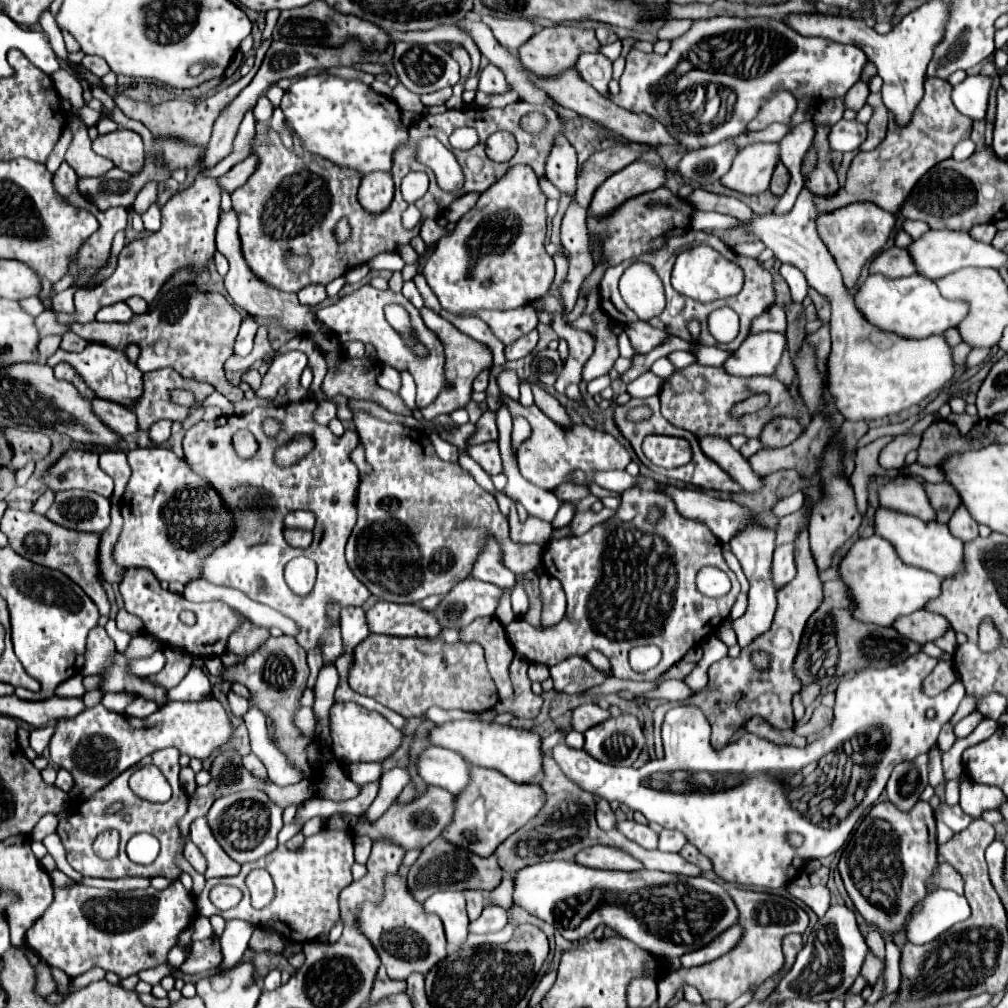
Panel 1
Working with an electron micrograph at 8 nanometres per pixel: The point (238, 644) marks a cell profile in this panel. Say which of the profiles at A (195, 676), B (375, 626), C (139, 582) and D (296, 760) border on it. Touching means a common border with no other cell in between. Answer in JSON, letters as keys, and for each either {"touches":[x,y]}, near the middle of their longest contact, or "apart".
{"A":"apart","B":"apart","C":{"touches":[232,632]},"D":{"touches":[258,647]}}

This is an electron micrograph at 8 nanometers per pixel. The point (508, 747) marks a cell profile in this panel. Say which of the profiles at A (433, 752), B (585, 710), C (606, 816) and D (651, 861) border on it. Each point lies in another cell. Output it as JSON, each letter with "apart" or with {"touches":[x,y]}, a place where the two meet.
{"A":{"touches":[454,751]},"B":"apart","C":"apart","D":{"touches":[541,768]}}

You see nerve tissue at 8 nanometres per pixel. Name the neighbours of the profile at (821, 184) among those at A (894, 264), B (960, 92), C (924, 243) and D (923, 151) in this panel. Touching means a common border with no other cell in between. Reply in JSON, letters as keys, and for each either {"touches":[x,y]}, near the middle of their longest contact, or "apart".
{"A":"apart","B":"apart","C":"apart","D":{"touches":[830,196]}}

